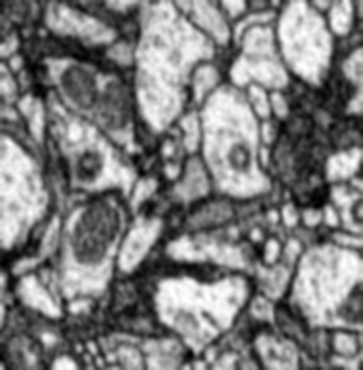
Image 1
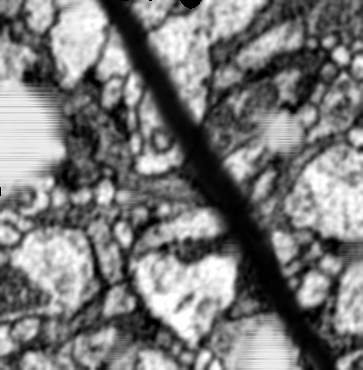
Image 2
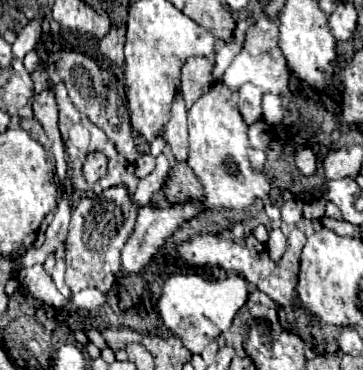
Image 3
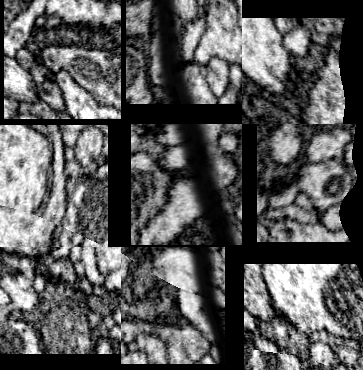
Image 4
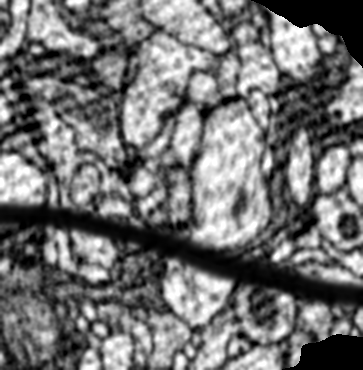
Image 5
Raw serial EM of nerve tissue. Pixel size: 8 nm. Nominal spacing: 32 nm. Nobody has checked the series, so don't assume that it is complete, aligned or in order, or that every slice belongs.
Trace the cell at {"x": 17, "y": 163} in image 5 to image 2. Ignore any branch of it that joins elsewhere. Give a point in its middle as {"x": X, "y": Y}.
{"x": 336, "y": 198}

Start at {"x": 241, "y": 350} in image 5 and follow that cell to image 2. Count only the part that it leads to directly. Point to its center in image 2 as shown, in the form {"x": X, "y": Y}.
{"x": 120, "y": 366}

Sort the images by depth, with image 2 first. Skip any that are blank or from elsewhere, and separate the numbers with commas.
2, 1, 3, 4, 5

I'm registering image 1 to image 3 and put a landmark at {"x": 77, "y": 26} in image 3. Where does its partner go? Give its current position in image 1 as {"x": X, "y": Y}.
{"x": 75, "y": 29}

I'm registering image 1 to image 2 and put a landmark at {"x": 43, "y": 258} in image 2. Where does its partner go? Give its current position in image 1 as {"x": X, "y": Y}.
{"x": 337, "y": 276}

